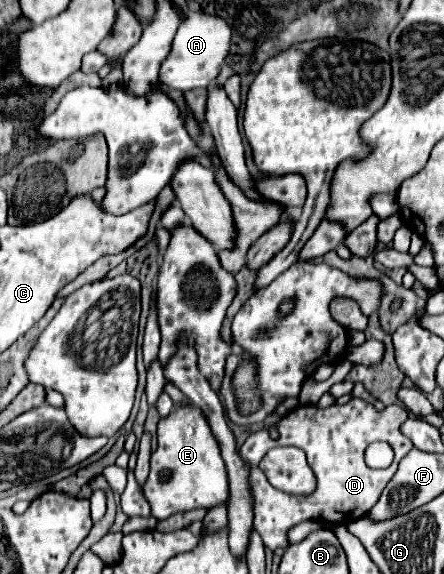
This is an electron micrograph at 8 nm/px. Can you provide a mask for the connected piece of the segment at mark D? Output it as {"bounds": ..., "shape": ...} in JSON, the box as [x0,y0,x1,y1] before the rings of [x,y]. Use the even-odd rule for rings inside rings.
{"bounds":[239,399,413,551],"shape":[[[351,399],[347,405],[333,405],[333,407],[327,407],[327,409],[321,409],[321,407],[315,407],[315,405],[299,405],[297,409],[293,409],[285,417],[281,417],[279,423],[275,425],[279,435],[281,435],[277,441],[273,441],[269,437],[269,427],[253,431],[247,437],[247,441],[241,445],[239,451],[241,451],[241,457],[251,465],[251,489],[253,489],[253,497],[255,497],[255,527],[257,527],[257,533],[263,537],[265,547],[269,547],[271,551],[275,551],[277,547],[287,549],[289,547],[287,529],[291,529],[291,527],[295,527],[303,521],[319,521],[321,519],[321,521],[327,523],[327,519],[323,519],[323,517],[327,517],[327,511],[341,513],[345,521],[357,521],[363,515],[367,515],[367,511],[379,501],[385,485],[395,475],[399,461],[413,449],[413,443],[399,431],[403,421],[407,421],[407,417],[409,417],[409,411],[403,405],[387,405],[383,411],[377,411],[371,403],[367,403],[363,399]],[[373,441],[387,441],[393,447],[395,461],[389,469],[371,469],[371,467],[365,465],[363,453],[365,453],[367,445],[373,443]],[[277,445],[281,445],[281,447],[293,445],[293,447],[299,447],[299,449],[305,451],[307,461],[309,461],[309,465],[311,465],[311,469],[317,477],[317,489],[315,489],[313,495],[287,495],[283,491],[277,491],[267,481],[267,477],[263,475],[263,471],[257,465],[267,455],[267,451],[271,447],[277,447]]]}

